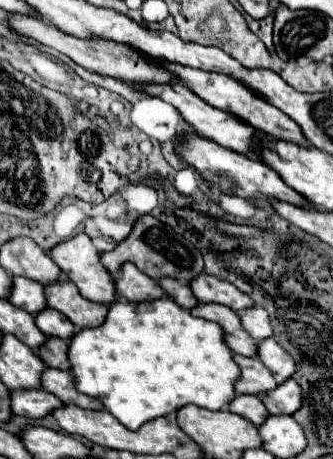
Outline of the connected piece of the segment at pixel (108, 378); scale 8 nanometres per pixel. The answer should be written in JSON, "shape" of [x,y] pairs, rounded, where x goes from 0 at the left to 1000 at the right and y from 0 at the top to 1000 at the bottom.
{"shape":[[[508,647],[423,660],[339,656],[303,708],[225,721],[201,752],[225,847],[303,874],[309,891],[387,935],[568,878],[658,895],[706,865],[700,830],[718,800],[670,743],[670,717],[580,691]]]}

